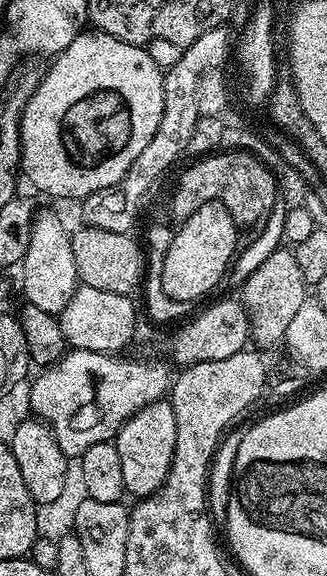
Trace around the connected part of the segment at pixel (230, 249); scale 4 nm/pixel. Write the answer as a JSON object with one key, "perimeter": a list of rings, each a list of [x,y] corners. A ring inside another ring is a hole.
{"perimeter":[[[206,204],[182,221],[171,245],[165,248],[165,266],[161,270],[161,286],[169,298],[192,302],[207,296],[223,280],[231,259],[237,253],[235,220],[225,205]]]}

